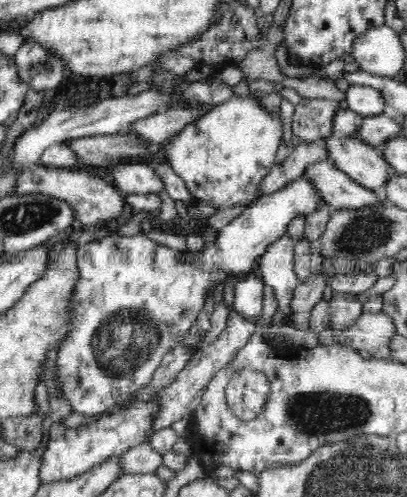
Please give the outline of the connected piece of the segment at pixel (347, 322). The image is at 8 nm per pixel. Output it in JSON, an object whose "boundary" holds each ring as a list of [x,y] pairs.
{"boundary":[[[331,290],[331,300],[327,302],[326,330],[345,332],[349,330],[364,312],[364,304],[359,302],[356,293]]]}

